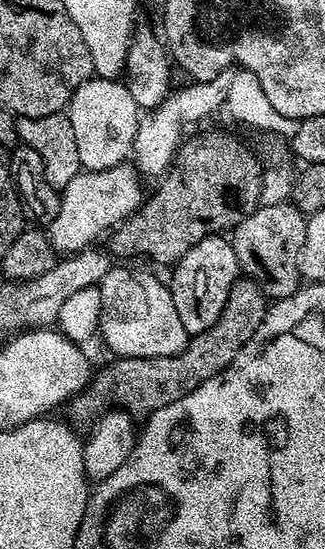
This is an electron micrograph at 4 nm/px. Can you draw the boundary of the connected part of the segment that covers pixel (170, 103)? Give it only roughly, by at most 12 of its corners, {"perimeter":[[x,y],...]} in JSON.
{"perimeter":[[221,79],[171,91],[139,119],[132,160],[165,177],[194,124],[223,107]]}

